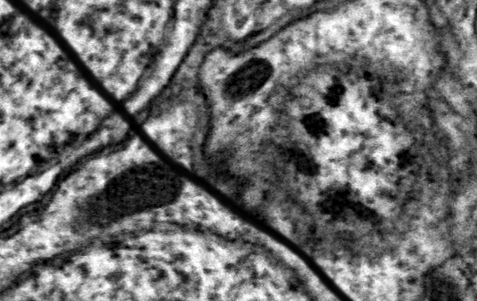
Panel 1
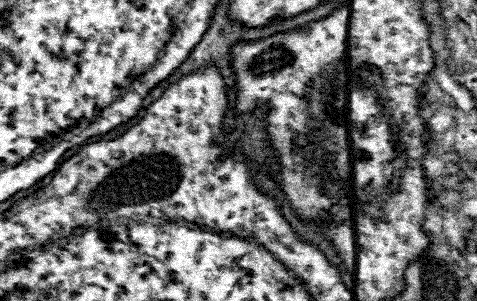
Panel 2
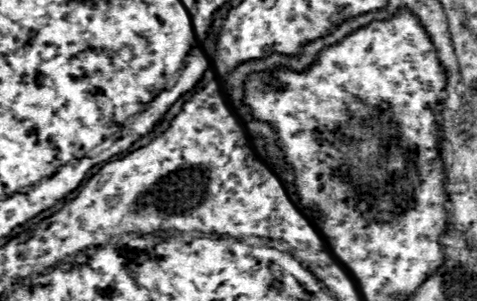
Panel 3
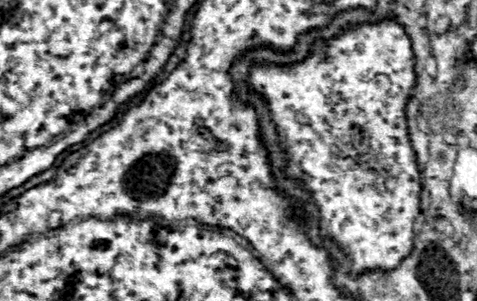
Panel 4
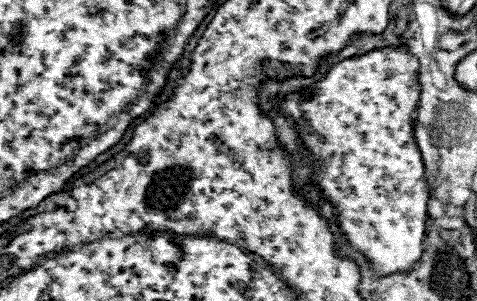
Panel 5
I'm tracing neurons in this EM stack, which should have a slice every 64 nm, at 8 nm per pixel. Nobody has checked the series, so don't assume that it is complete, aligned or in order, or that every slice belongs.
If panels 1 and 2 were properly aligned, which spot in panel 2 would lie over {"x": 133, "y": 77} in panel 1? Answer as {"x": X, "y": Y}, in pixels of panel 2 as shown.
{"x": 154, "y": 51}

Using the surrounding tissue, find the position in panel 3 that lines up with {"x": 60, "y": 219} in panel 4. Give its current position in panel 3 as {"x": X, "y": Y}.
{"x": 93, "y": 234}

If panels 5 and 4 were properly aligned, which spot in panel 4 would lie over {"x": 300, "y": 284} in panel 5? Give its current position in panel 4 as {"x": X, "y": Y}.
{"x": 284, "y": 269}

